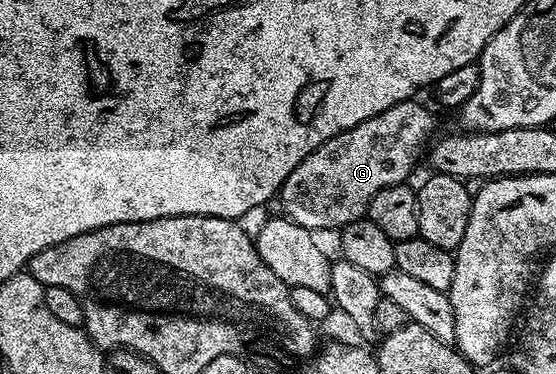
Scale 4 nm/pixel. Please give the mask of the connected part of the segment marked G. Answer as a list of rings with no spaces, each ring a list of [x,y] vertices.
[[[419,101],[393,105],[385,109],[385,113],[377,113],[377,117],[361,121],[361,125],[350,127],[348,131],[341,132],[334,139],[326,139],[317,150],[309,153],[309,157],[305,157],[305,161],[301,161],[301,165],[297,165],[293,173],[289,173],[278,193],[278,202],[283,202],[282,214],[312,233],[327,231],[330,227],[342,229],[366,216],[373,197],[377,197],[381,189],[398,183],[407,183],[411,170],[414,169],[419,154],[422,151],[424,154],[432,138],[431,130],[435,127],[435,119],[431,116],[430,109],[415,102]]]

